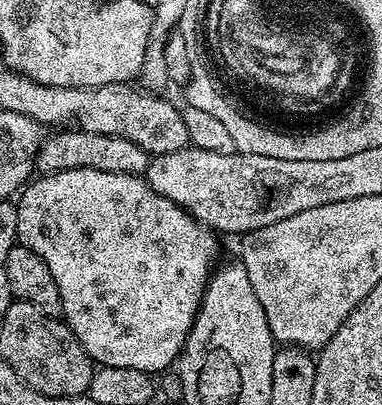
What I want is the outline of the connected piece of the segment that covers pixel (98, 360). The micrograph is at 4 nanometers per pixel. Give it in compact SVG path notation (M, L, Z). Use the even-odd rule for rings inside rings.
M65 169L43 173L38 177L32 178L22 188L17 199L18 242L33 253L37 253L37 257L41 257L45 265L49 265L49 273L53 273L53 281L61 297L62 322L66 323L67 328L77 337L77 341L91 358L92 364L99 367L137 369L148 373L166 372L182 353L183 342L186 341L189 329L195 320L195 313L199 310L199 301L203 297L203 289L209 278L209 268L212 266L211 254L219 247L218 241L215 240L218 239L216 232L204 223L196 221L184 207L179 207L173 201L161 197L161 193L157 193L147 184L146 178L138 175L105 173L101 169Z

